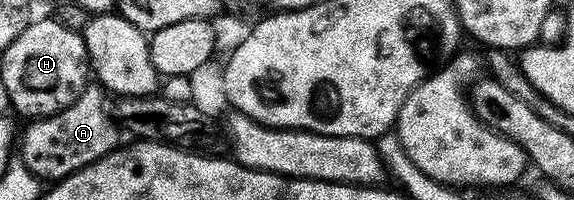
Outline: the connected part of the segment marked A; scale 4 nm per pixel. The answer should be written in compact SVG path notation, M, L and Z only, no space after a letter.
M88 84L85 85L83 92L64 110L59 110L56 114L45 118L29 121L24 135L21 133L18 138L19 161L35 178L48 184L55 184L60 179L69 178L74 172L94 164L99 158L105 158L107 154L111 154L121 145L120 134L122 135L122 130L110 109L110 102L108 106L108 101L110 101L109 95L99 85Z

